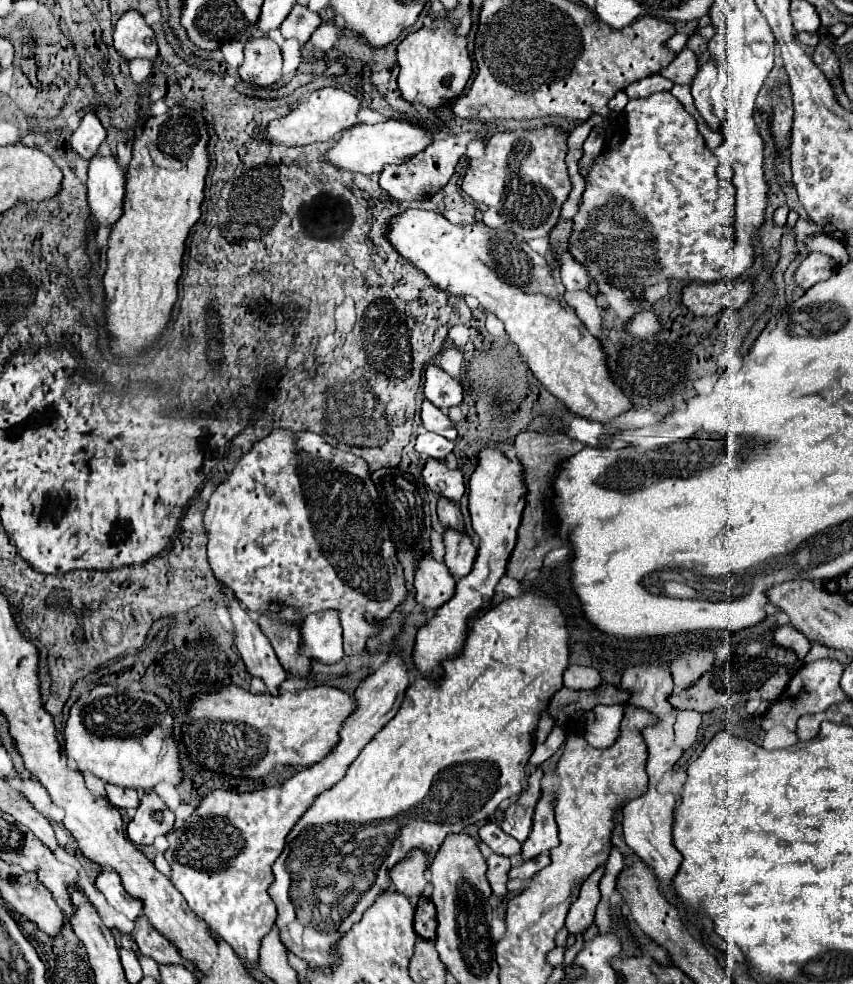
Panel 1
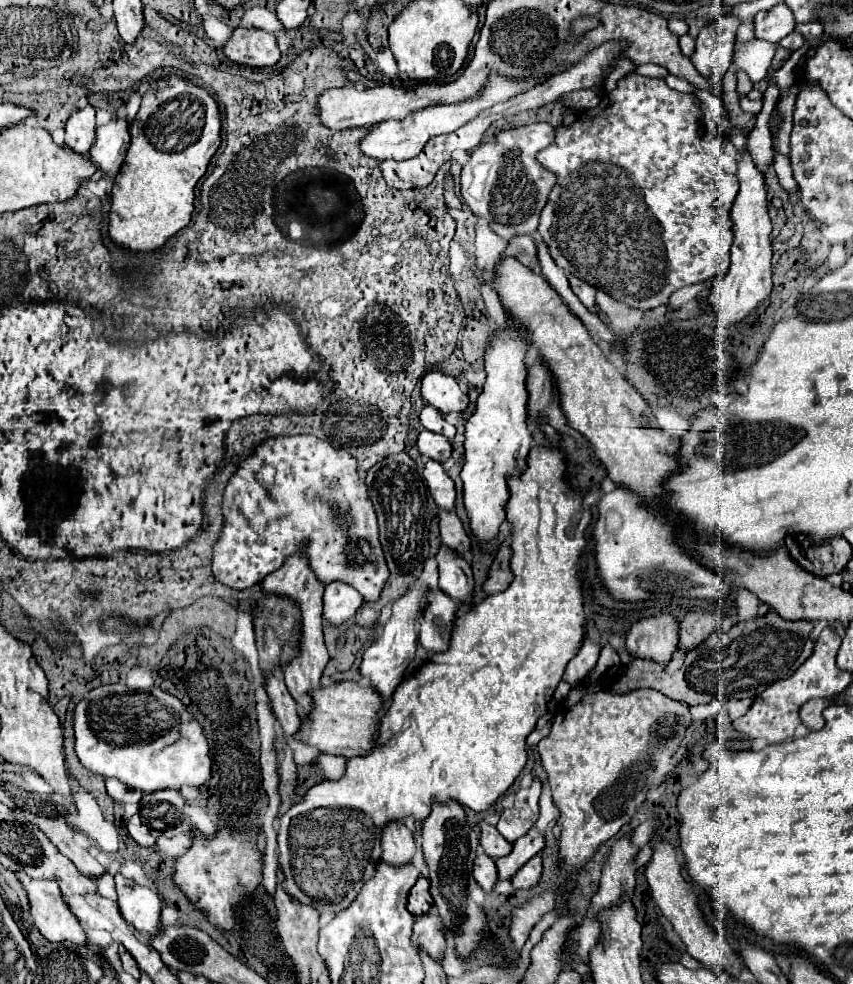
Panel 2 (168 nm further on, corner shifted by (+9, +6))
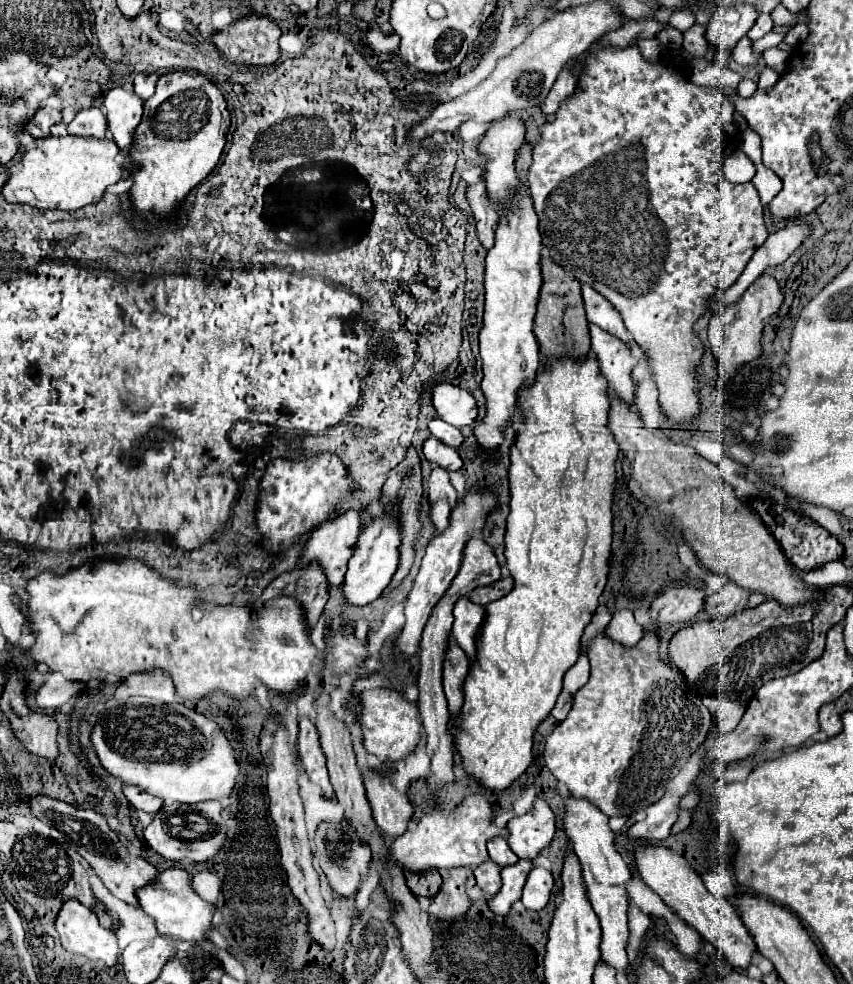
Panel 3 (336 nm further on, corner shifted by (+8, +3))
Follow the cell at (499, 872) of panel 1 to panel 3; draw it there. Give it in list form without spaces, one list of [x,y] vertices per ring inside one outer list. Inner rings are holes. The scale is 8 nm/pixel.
[[[486,861],[474,869],[476,883],[482,891],[486,891],[490,897],[498,893],[500,889],[500,867],[494,861]]]

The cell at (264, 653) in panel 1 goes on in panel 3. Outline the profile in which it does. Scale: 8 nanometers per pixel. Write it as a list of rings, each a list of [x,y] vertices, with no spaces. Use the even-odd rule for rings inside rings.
[[[300,719],[300,735],[298,735],[298,749],[304,759],[306,771],[310,775],[310,781],[322,787],[322,793],[326,799],[334,799],[334,789],[330,785],[328,769],[326,769],[326,757],[322,753],[318,733],[310,719]]]

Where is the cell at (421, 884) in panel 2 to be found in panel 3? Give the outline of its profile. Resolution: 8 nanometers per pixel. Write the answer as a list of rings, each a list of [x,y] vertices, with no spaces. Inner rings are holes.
[[[406,869],[406,881],[418,897],[430,897],[430,899],[434,897],[434,893],[438,893],[438,889],[442,885],[442,877],[440,877],[438,869],[428,869],[422,873],[414,873],[414,871]]]

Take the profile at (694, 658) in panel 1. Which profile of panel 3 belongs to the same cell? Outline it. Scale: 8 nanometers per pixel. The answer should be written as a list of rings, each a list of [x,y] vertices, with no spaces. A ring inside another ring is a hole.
[[[729,582],[720,593],[714,593],[706,599],[704,611],[708,613],[708,617],[718,617],[724,611],[728,611],[728,615],[738,613],[746,608],[751,594],[748,589],[744,591],[742,587],[736,587],[735,583]]]

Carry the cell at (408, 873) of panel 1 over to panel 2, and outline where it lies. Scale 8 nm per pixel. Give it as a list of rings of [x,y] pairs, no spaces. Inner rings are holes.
[[[393,822],[393,826],[385,828],[385,834],[381,838],[381,846],[383,846],[383,860],[391,866],[405,866],[409,864],[409,860],[413,858],[417,846],[415,846],[415,838],[413,832],[399,822]]]

